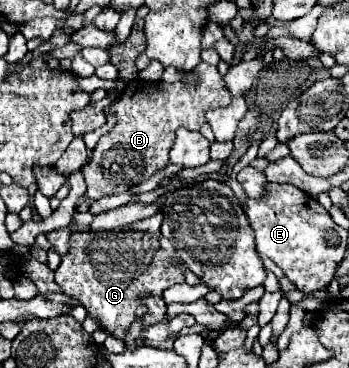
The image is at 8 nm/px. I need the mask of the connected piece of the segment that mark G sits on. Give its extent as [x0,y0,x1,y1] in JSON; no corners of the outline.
[54,212,186,340]

